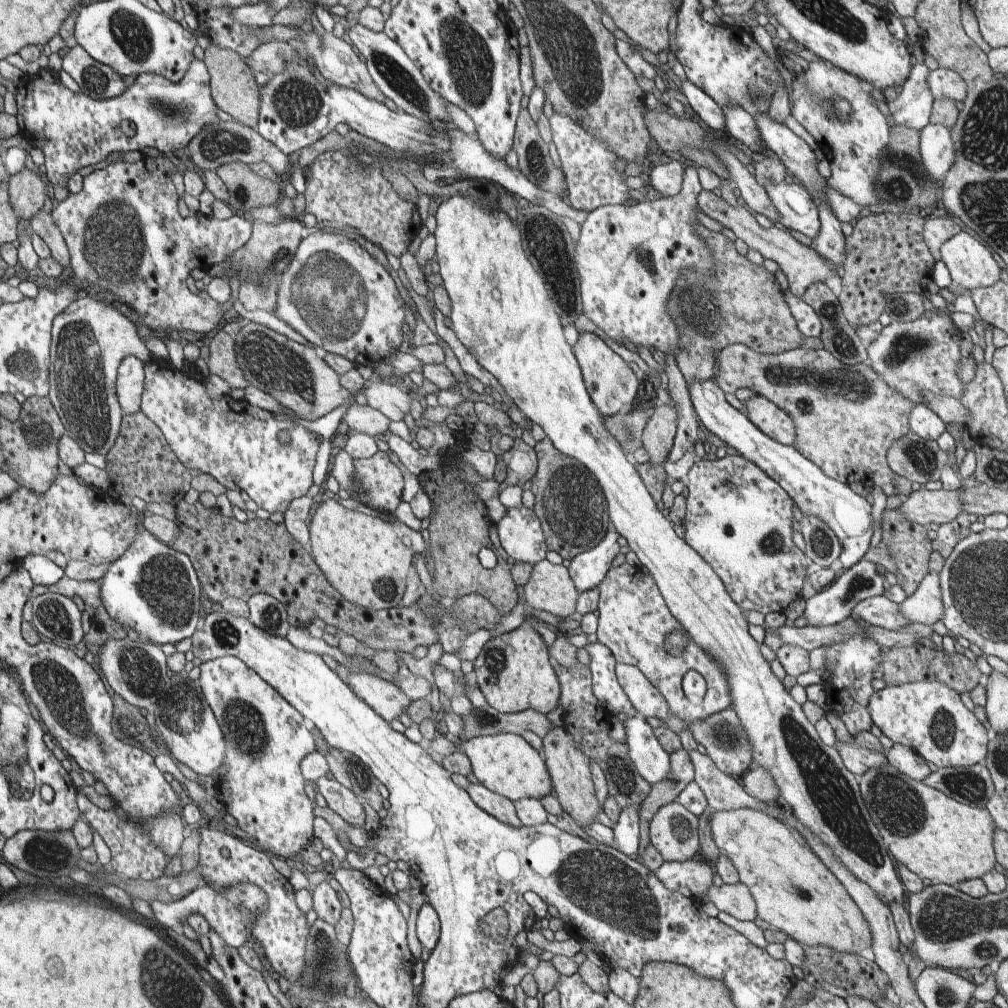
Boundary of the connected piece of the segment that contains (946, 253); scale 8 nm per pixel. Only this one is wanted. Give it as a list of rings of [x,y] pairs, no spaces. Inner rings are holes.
[[[964,231],[946,240],[940,248],[952,282],[972,291],[986,288],[1000,281],[1000,266],[992,257],[987,246]]]

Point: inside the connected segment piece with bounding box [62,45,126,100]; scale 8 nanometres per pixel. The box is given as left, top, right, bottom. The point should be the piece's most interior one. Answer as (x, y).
(101, 82)

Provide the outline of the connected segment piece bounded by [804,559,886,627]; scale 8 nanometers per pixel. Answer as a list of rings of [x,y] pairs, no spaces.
[[[865,559],[856,562],[847,571],[842,571],[833,584],[826,589],[822,589],[813,598],[806,600],[806,610],[804,615],[808,626],[832,626],[850,617],[850,612],[854,610],[862,600],[882,595],[884,592],[884,573],[879,570],[880,566]]]

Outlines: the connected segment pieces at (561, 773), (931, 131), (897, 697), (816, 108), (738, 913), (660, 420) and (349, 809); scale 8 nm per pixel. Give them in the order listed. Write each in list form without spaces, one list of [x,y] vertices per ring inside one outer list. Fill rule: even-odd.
[[[564,726],[552,728],[544,738],[543,751],[546,754],[544,762],[552,776],[552,786],[556,790],[556,798],[560,801],[562,809],[570,815],[576,823],[588,826],[595,822],[595,816],[603,810],[596,798],[595,784],[592,779],[590,758],[578,748],[580,744],[574,741],[574,736],[567,732]]]
[[[929,123],[920,130],[920,158],[926,174],[935,181],[946,178],[956,155],[950,129]]]
[[[938,680],[902,684],[902,686],[887,686],[870,696],[868,712],[872,721],[893,743],[912,748],[920,754],[926,763],[932,762],[937,767],[966,767],[980,764],[986,759],[989,742],[988,732],[964,703],[956,690]]]
[[[821,58],[820,61],[810,62],[809,67],[803,70],[801,74],[793,76],[792,88],[788,88],[788,90],[789,104],[792,104],[790,107],[791,116],[816,140],[819,148],[822,149],[826,159],[830,162],[832,176],[827,179],[827,184],[830,184],[836,192],[852,198],[856,204],[866,207],[880,200],[876,196],[876,176],[880,172],[880,158],[882,158],[883,153],[888,148],[888,142],[890,142],[891,125],[878,109],[876,99],[864,91],[862,81],[864,80],[860,80],[860,78],[856,78],[856,76],[852,76],[852,74],[848,74],[836,66],[832,67]],[[837,98],[846,101],[852,108],[852,114],[848,116],[848,120],[838,118],[834,114],[834,108],[828,106],[828,102],[834,102]]]
[[[742,882],[734,886],[722,884],[720,887],[712,884],[700,902],[712,902],[720,912],[739,921],[754,921],[757,918],[756,902]]]
[[[658,403],[654,416],[648,420],[647,426],[641,432],[643,447],[648,452],[649,463],[663,464],[667,461],[672,448],[672,438],[675,438],[679,425],[676,407]]]
[[[326,776],[321,777],[314,785],[326,799],[328,807],[340,815],[344,821],[354,827],[363,827],[366,812],[358,802],[358,796],[340,782]]]

